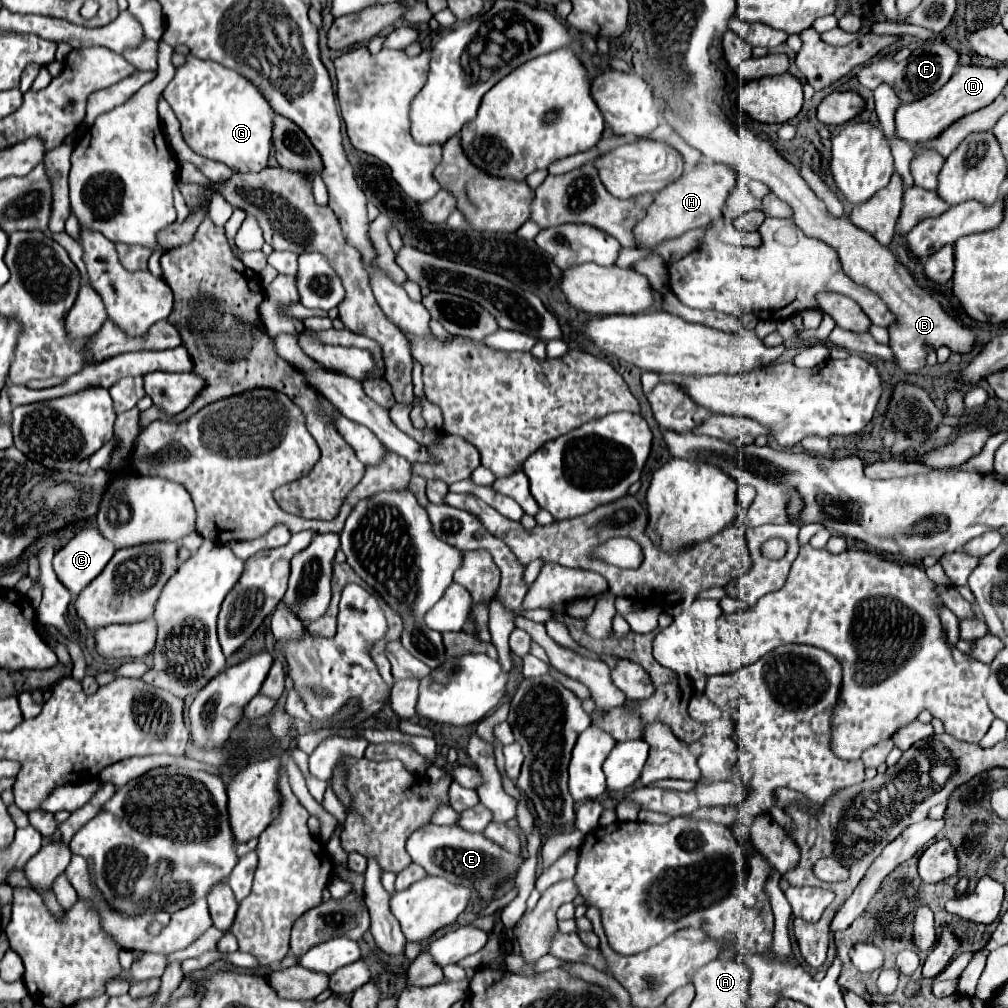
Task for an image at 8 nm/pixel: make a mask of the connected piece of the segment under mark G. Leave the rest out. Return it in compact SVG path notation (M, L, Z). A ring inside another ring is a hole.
M188 56L186 64L176 70L176 76L172 78L172 82L166 86L166 90L162 94L182 124L182 134L184 134L186 144L196 154L206 156L216 162L224 162L234 172L256 172L256 170L266 168L266 162L270 156L274 112L272 112L270 104L266 102L266 98L262 98L260 90L256 90L236 70L220 66L218 62Z

